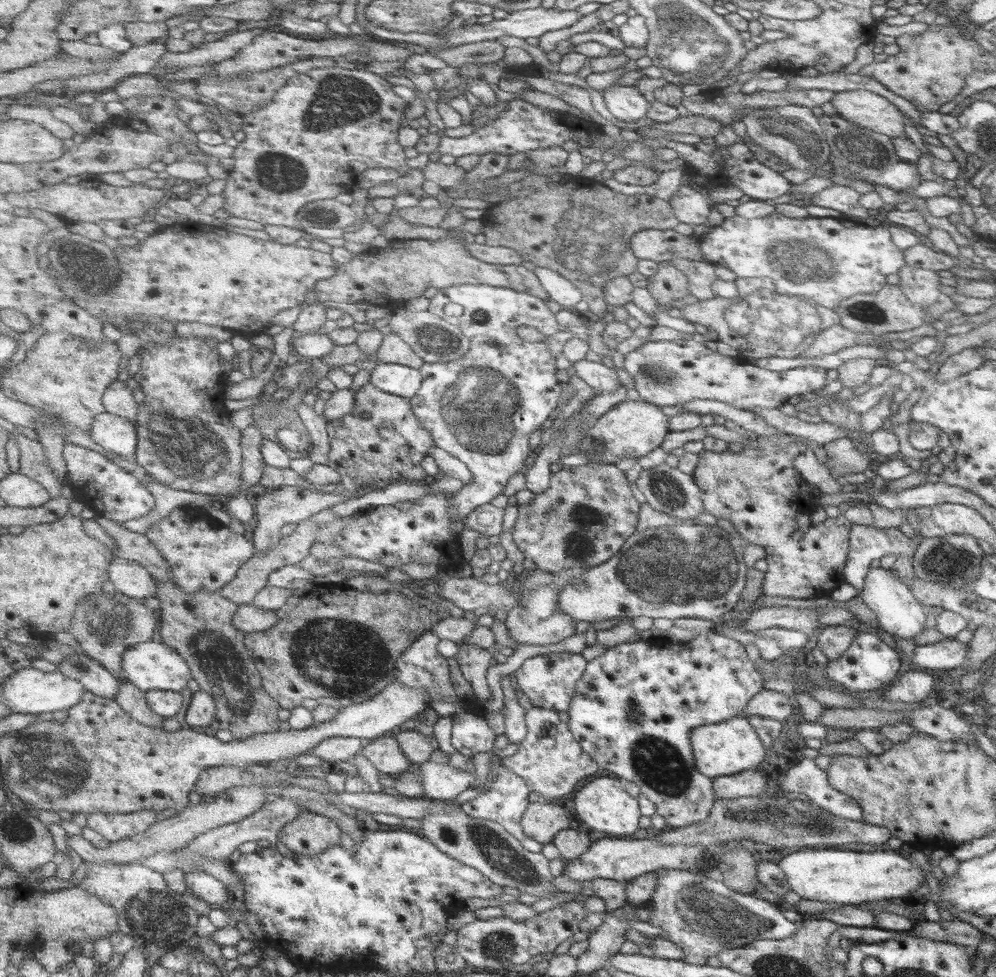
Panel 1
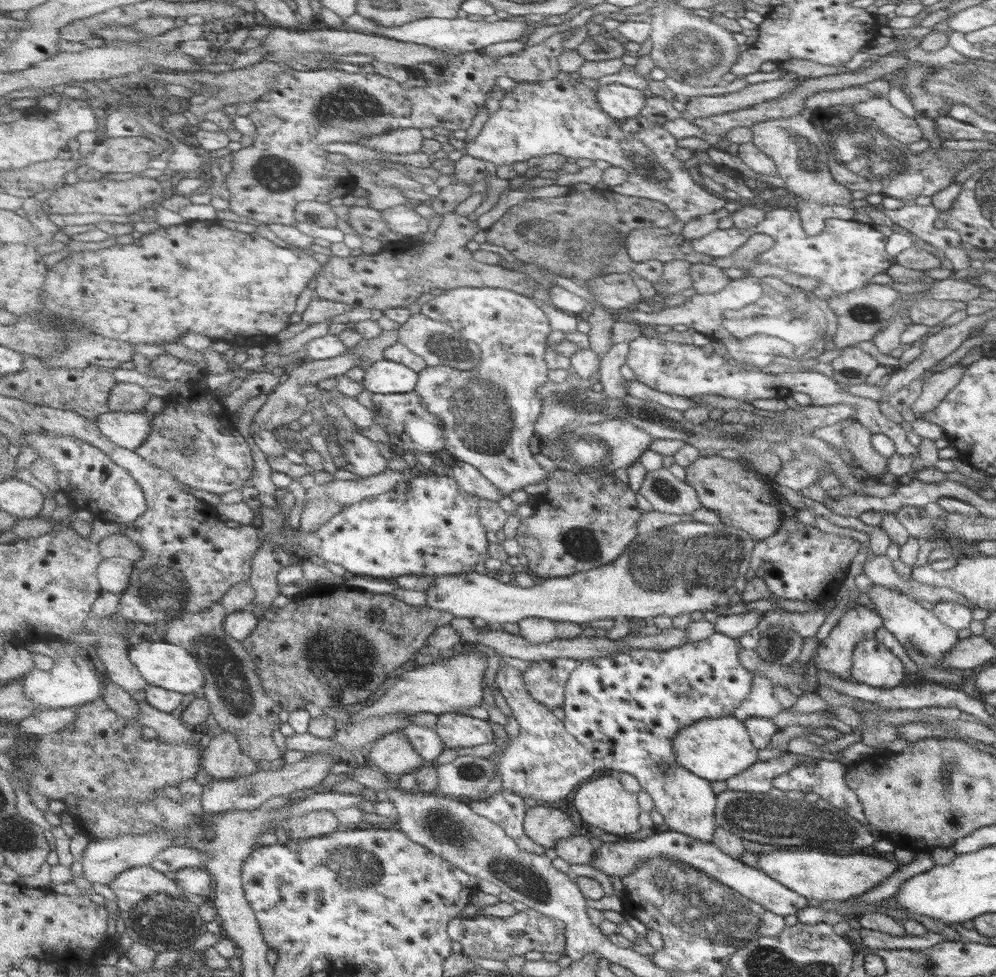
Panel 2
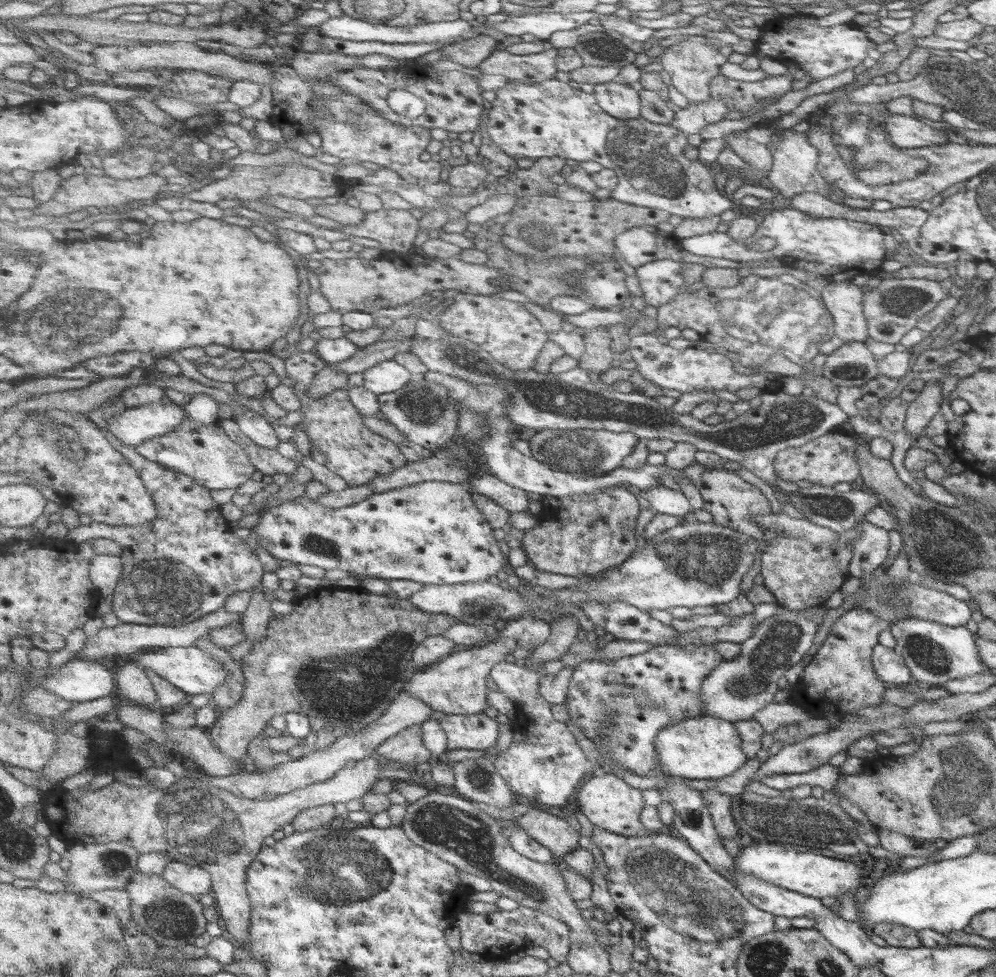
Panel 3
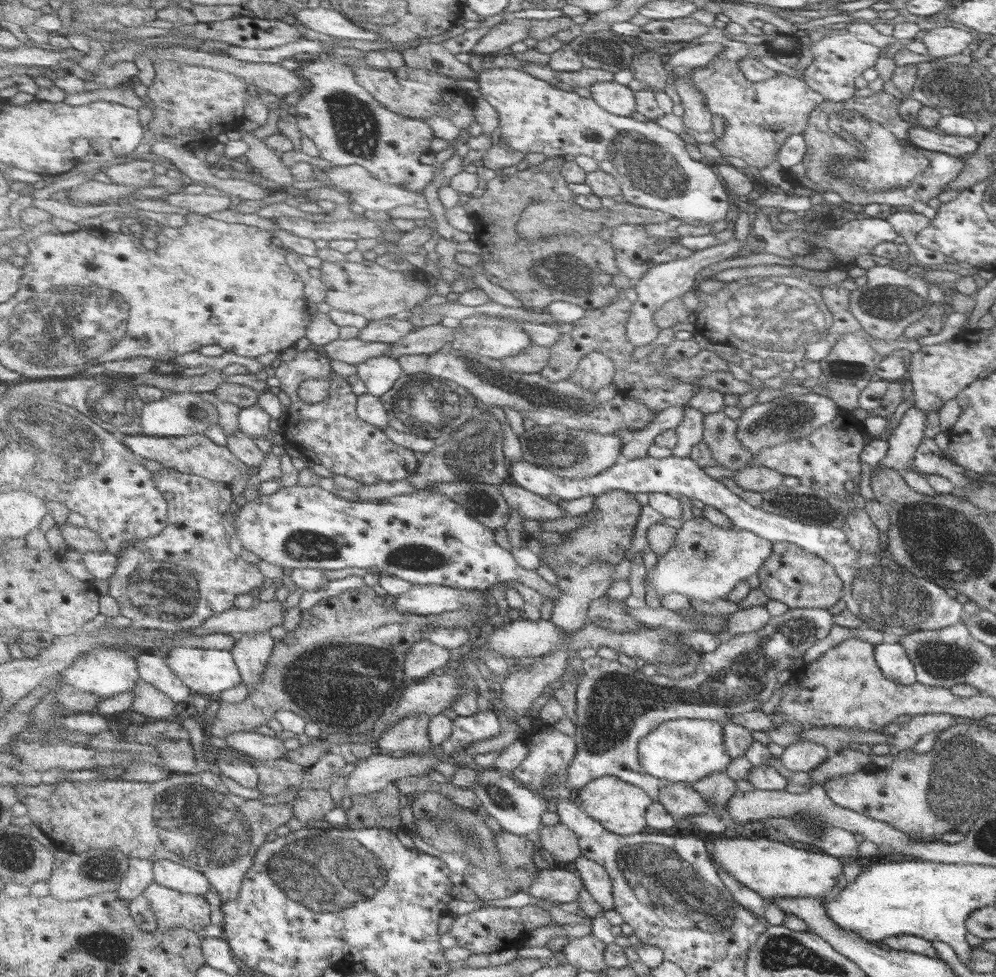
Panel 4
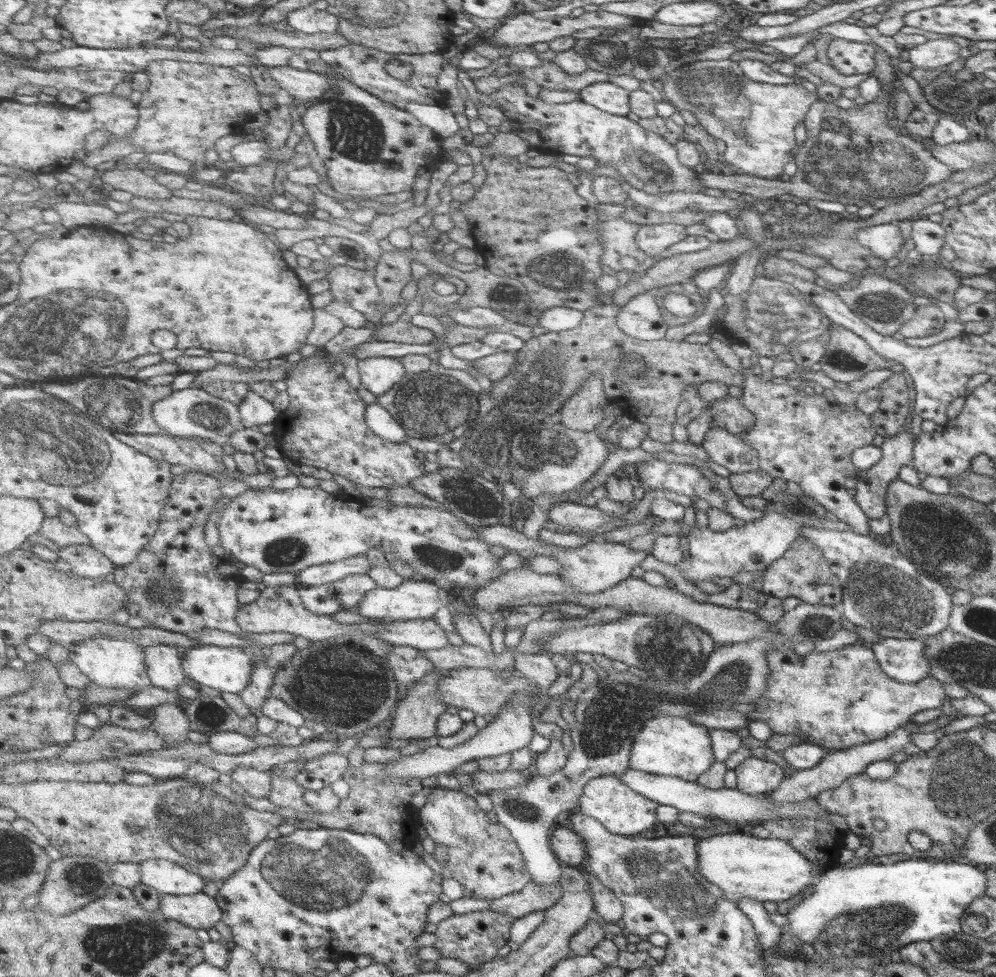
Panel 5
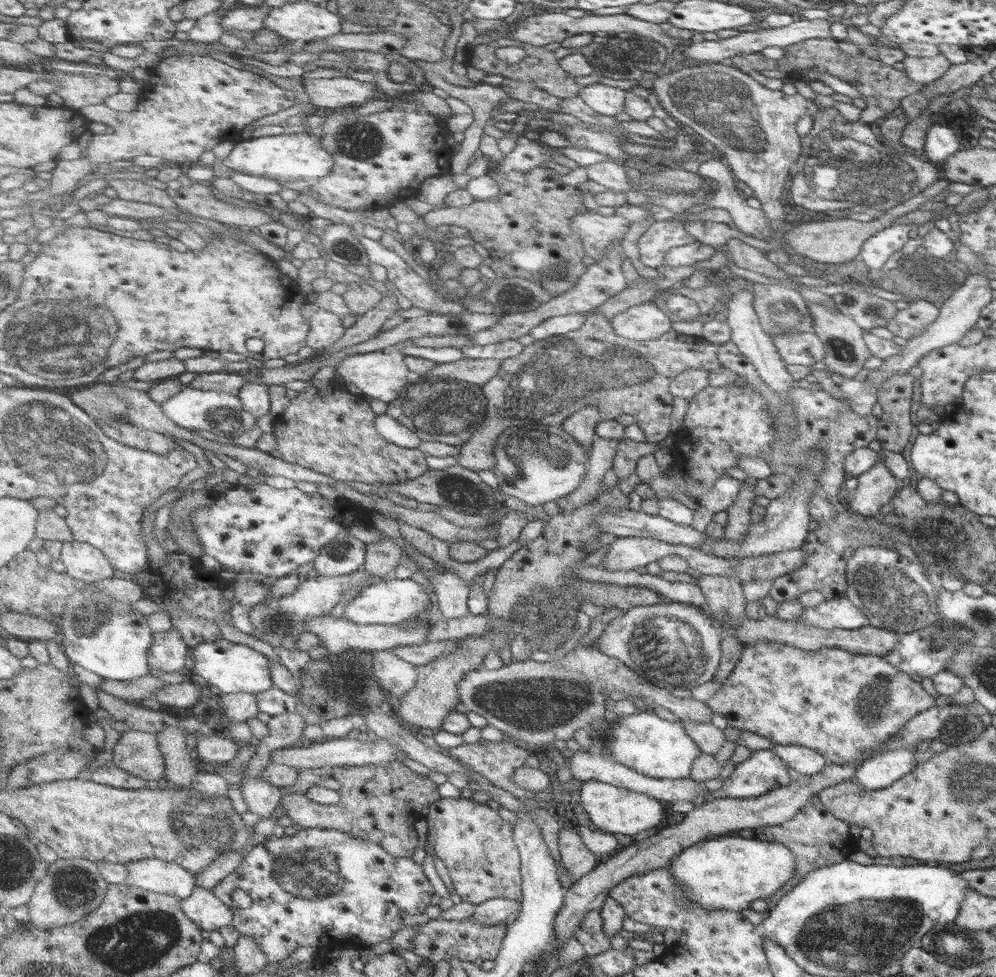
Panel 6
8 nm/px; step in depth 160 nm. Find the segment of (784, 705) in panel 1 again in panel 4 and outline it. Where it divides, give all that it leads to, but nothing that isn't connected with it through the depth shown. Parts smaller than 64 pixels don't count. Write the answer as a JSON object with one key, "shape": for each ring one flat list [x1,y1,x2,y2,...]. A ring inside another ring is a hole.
{"shape":[[823,608,788,609,782,615,771,617,760,630,723,639,714,652,702,653,698,670,694,671,692,677,678,681,660,675,645,677,639,670,632,670,622,662,606,660,602,656,588,658,584,664,586,678,578,688,578,725,574,737,578,742,578,756,569,770,569,789,578,794,596,779,617,776,634,786,642,787,656,803,661,803,665,781,650,774,641,763,639,750,642,740,654,733,654,730,660,729,662,724,680,718,711,720,723,724,736,714,760,710,780,688,778,673,788,671,792,663,803,657,815,640,828,636,834,624,832,617,828,609]]}

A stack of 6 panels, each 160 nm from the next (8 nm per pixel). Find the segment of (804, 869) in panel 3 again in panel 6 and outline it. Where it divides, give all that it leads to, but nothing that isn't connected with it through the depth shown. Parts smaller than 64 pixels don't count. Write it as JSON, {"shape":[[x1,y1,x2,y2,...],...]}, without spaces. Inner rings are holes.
{"shape":[[722,836,690,846,672,862,675,875,685,884,691,901,707,911,742,911,754,901,765,900,776,894,796,872,795,856,789,847,779,842]]}

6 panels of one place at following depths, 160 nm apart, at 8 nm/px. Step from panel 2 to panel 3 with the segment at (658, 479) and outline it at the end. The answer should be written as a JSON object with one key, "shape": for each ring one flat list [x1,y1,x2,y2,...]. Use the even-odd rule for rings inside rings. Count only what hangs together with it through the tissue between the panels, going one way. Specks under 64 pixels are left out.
{"shape":[[656,486,656,488,650,488,645,493,657,514,683,517,691,515,694,510,682,491,672,490,668,486]]}

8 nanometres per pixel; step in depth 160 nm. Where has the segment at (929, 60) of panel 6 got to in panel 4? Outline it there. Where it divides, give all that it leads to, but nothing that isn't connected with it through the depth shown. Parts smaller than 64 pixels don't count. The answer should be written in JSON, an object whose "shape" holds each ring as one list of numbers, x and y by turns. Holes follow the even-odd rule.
{"shape":[[932,26,921,40,930,55,940,58,964,51,974,40,975,34,968,28,953,26]]}

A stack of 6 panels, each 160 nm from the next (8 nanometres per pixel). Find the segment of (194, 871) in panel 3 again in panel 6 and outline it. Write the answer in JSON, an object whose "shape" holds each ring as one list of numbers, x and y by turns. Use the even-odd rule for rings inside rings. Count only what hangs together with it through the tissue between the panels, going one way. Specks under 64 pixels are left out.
{"shape":[[144,859,128,866,131,870,130,884,149,891,178,895,183,900,190,898,198,887,197,875,175,862]]}

